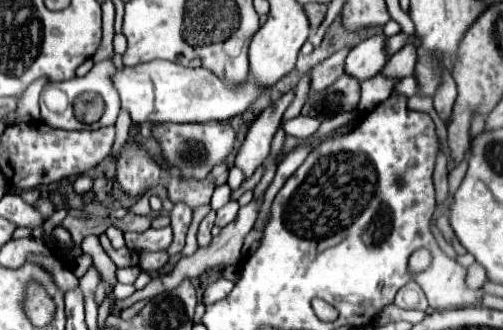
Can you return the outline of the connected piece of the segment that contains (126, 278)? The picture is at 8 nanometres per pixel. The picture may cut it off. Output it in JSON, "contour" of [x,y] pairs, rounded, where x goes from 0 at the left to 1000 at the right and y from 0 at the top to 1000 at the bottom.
{"contour":[[[237,812],[233,818],[233,848],[241,861],[264,861],[268,842],[276,836],[276,824],[280,824],[280,812]]]}

